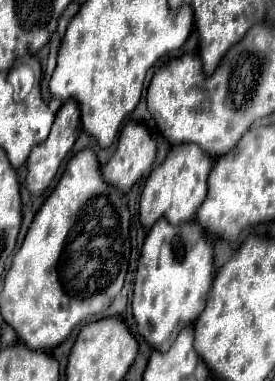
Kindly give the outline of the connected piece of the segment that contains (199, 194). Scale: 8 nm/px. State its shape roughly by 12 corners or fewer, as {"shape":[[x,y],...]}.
{"shape":[[176,145],[140,195],[140,221],[190,221],[212,159]]}

